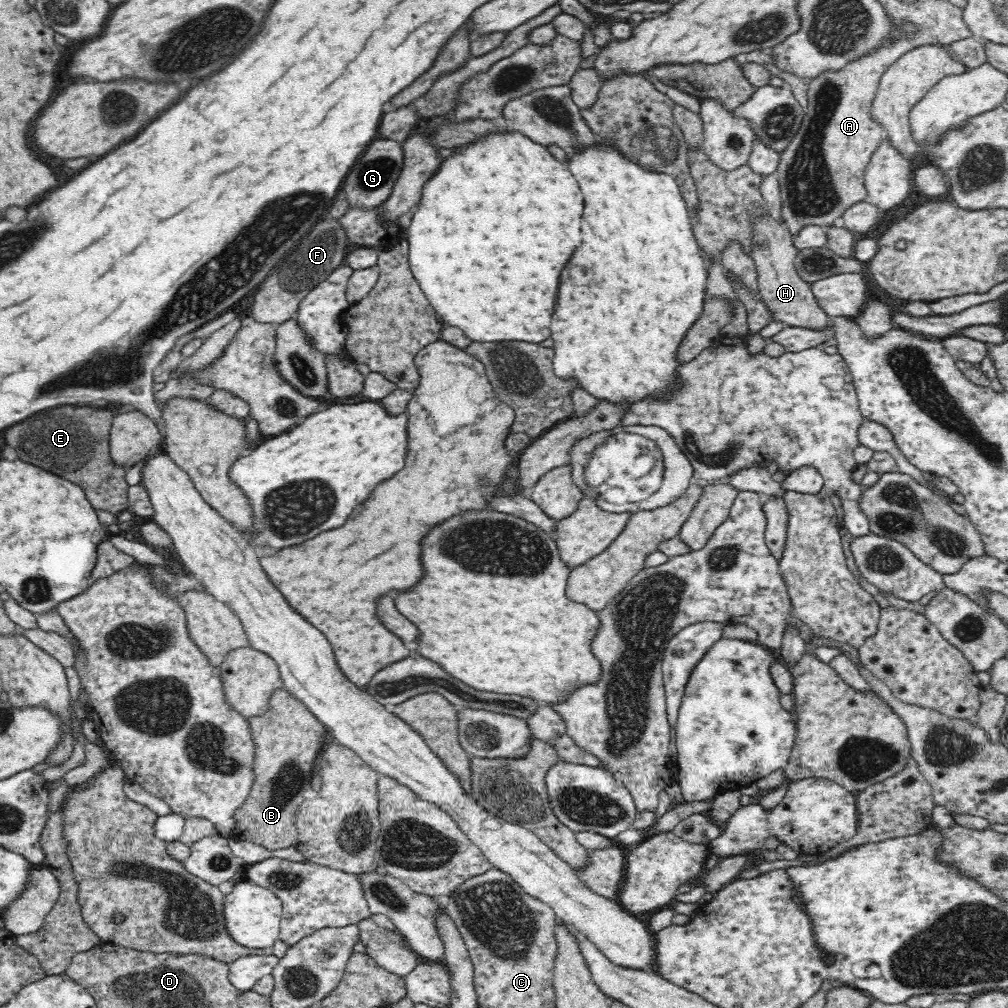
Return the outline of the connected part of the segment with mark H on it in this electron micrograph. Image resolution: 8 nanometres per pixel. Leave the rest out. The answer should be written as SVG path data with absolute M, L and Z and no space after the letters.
M764 214L754 220L754 250L751 259L757 270L757 283L760 299L774 321L782 322L786 327L824 330L828 326L829 315L818 304L809 283L797 273L795 256L799 251L793 245L793 235L782 223Z

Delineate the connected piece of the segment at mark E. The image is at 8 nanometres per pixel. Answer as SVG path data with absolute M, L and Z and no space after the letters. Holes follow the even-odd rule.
M60 406L36 412L32 418L26 418L24 422L8 428L4 436L8 444L16 448L18 458L74 482L84 490L87 500L96 510L108 510L118 515L129 509L129 487L124 479L126 468L114 466L109 455L109 430L113 418L112 412L107 410L100 410L100 416L96 416L96 410L90 406L88 408ZM90 412L94 412L94 416L88 415ZM88 417L92 420L100 418L100 436L90 432ZM106 466L108 466L108 476L106 476Z

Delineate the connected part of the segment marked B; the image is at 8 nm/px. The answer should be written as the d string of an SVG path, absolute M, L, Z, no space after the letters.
M281 689L272 693L268 712L247 721L254 741L254 780L246 800L233 814L234 829L226 837L234 842L258 844L276 854L283 848L296 846L296 813L305 801L304 794L310 788L310 780L317 771L316 762L329 735L326 726L302 701Z

